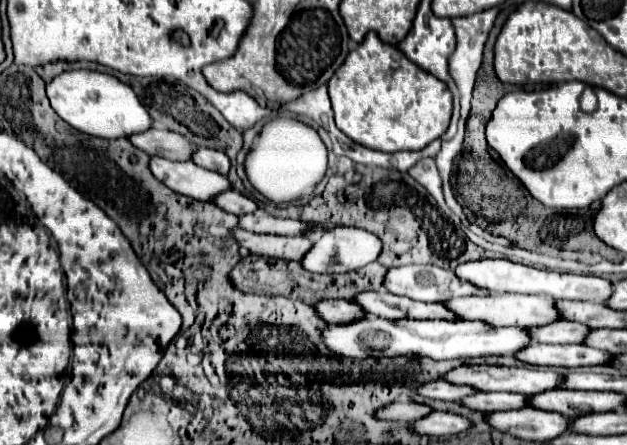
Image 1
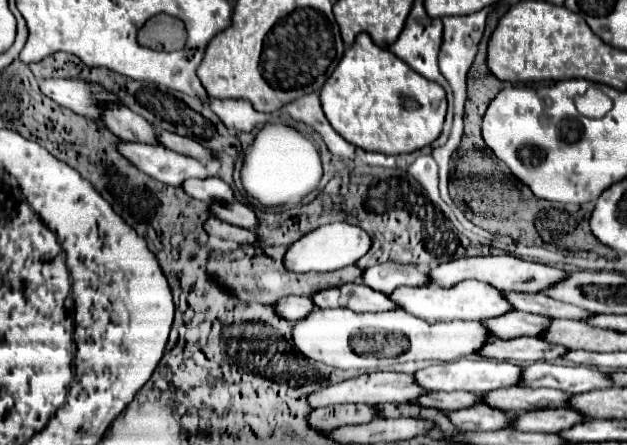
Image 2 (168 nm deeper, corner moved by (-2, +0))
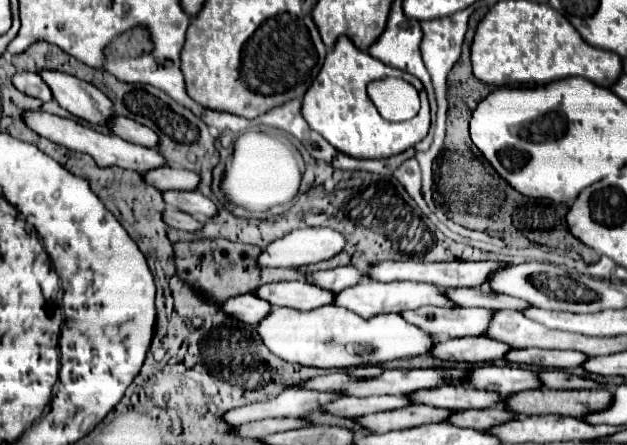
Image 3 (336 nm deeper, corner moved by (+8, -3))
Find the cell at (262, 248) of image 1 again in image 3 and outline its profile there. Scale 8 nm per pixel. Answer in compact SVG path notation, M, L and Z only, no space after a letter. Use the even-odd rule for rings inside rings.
M169 208L165 210L165 224L177 230L185 230L185 232L197 232L203 228L203 222L199 222L197 218L179 210L169 210Z

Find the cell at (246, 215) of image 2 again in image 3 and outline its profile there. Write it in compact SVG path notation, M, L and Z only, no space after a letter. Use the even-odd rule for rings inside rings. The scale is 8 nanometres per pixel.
M163 192L163 198L169 208L187 212L195 218L215 218L219 214L217 206L201 192Z

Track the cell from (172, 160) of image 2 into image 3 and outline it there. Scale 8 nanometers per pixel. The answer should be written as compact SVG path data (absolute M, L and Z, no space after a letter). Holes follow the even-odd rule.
M27 112L27 114L25 114L25 122L27 122L27 126L29 126L31 130L35 130L39 136L49 138L49 140L55 142L55 144L63 144L63 146L67 146L67 148L71 148L71 150L85 152L85 154L93 156L95 162L97 162L101 168L119 166L119 168L125 168L125 170L133 170L133 172L139 172L139 174L147 174L149 170L167 166L167 160L165 160L165 156L163 156L159 150L129 144L129 142L121 140L121 138L115 136L115 134L107 134L107 132L99 132L99 130L87 128L87 126L77 124L75 120L69 120L69 118L61 118L61 116L47 114L47 112Z

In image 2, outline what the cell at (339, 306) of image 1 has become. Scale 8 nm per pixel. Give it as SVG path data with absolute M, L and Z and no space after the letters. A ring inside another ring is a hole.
M283 297L283 301L277 301L273 305L273 309L279 317L293 323L307 317L313 311L313 303L309 297Z

